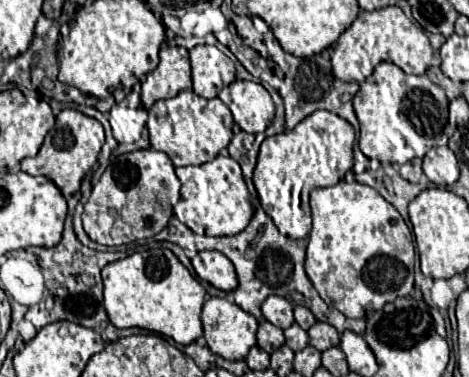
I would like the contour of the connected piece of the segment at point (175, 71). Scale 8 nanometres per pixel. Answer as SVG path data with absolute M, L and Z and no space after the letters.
M164 44L160 48L160 64L142 82L142 102L150 108L156 100L172 98L182 90L192 90L188 50Z

